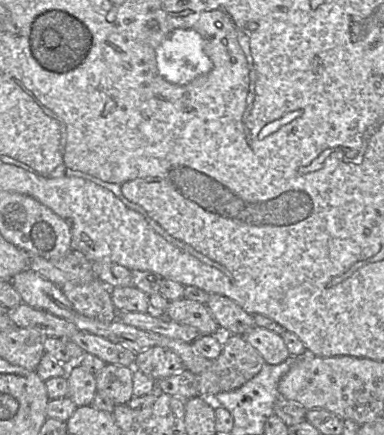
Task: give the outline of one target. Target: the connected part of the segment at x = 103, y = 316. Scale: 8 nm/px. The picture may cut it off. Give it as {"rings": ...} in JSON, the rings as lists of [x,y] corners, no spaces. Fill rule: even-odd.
{"rings":[[[99,279],[85,284],[67,282],[61,289],[79,313],[102,322],[117,320],[117,310],[111,300],[110,288]]]}

